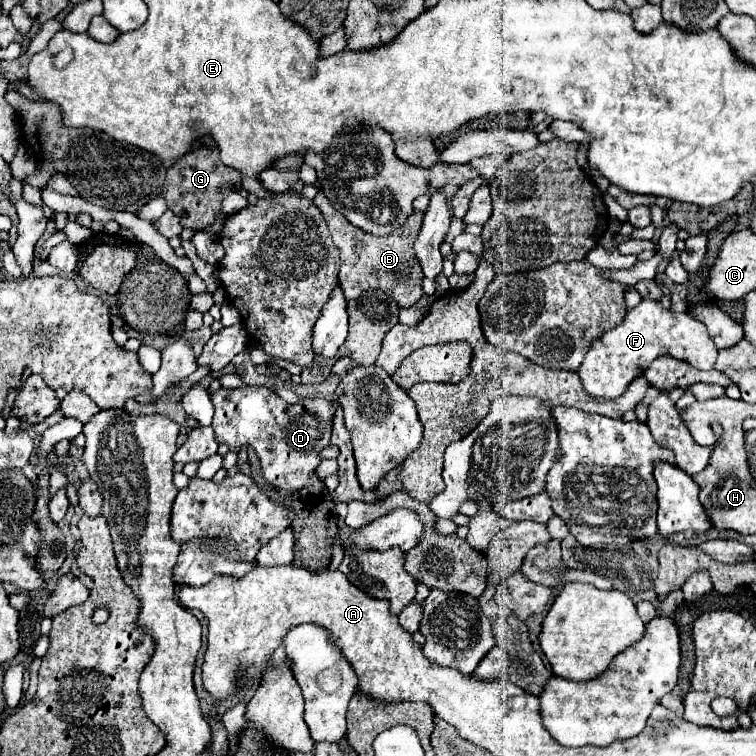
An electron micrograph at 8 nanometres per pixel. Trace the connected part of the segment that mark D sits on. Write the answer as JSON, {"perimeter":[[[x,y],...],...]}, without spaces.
{"perimeter":[[[242,386],[234,390],[220,388],[216,392],[210,392],[212,404],[216,408],[212,428],[216,432],[216,442],[226,444],[230,450],[240,452],[242,448],[252,446],[256,456],[260,458],[260,468],[270,486],[276,488],[280,496],[296,494],[304,490],[310,484],[310,474],[320,464],[320,450],[330,444],[330,432],[332,432],[332,404],[326,398],[306,398],[298,404],[284,402],[274,390],[266,386]]]}

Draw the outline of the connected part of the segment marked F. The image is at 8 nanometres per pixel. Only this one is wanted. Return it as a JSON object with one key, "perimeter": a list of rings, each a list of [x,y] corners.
{"perimeter":[[[646,298],[626,314],[624,322],[618,328],[604,332],[604,336],[600,336],[600,340],[592,344],[578,374],[590,396],[616,398],[628,388],[634,378],[642,376],[648,364],[658,356],[672,356],[684,360],[698,370],[714,370],[716,354],[718,348],[708,336],[704,324],[700,324],[688,312],[670,312],[664,310],[662,304]]]}

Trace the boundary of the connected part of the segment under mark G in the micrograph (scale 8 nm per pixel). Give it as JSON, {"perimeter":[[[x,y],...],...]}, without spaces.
{"perimeter":[[[198,146],[186,156],[182,156],[174,166],[168,168],[166,180],[162,186],[162,194],[168,210],[172,210],[184,228],[194,232],[210,226],[218,216],[222,216],[222,200],[226,196],[226,166],[222,164],[218,150],[210,150],[206,146]]]}

